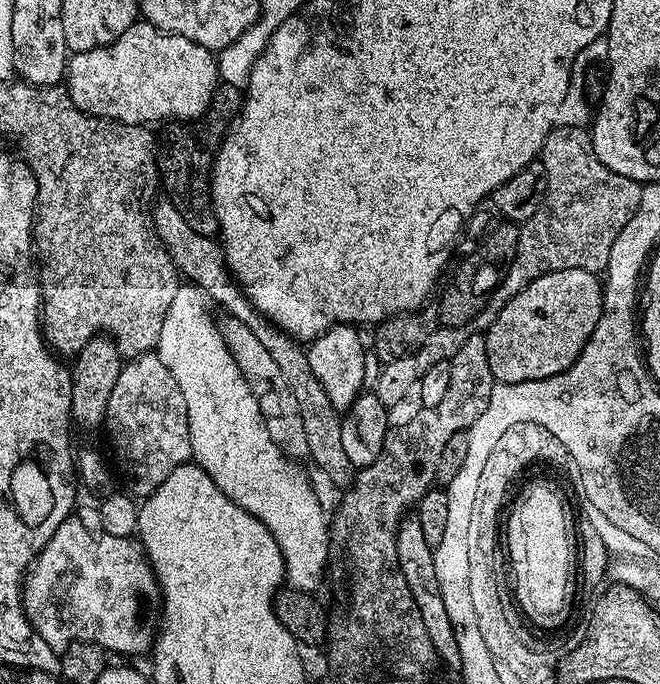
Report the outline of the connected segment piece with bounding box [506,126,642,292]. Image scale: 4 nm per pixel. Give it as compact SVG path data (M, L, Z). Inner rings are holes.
M557 126L546 138L544 148L538 157L539 163L544 165L548 181L546 194L540 209L519 225L520 237L514 258L506 269L507 275L512 276L512 292L520 292L534 278L547 272L558 270L574 270L585 268L587 272L603 273L610 262L610 250L616 241L616 235L626 226L626 222L638 210L640 190L642 185L637 180L626 178L622 174L614 174L594 154L592 138L588 128L578 126Z

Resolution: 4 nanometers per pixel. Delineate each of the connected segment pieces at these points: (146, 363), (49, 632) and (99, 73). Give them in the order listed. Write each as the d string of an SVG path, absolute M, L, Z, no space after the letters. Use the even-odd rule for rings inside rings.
M155 351L133 356L121 367L118 382L114 382L114 390L110 390L110 402L106 402L102 428L108 431L116 464L128 479L127 491L133 497L149 496L178 466L192 460L186 398L182 390L178 390L174 374L162 366L162 358Z
M73 514L61 522L25 575L22 585L24 613L32 629L46 641L50 650L61 654L76 640L96 644L109 654L121 652L124 656L140 656L143 652L144 655L151 653L162 623L162 593L144 547L132 536L92 533L78 516Z
M137 22L113 44L101 44L88 52L73 52L66 65L66 91L74 106L92 108L104 116L120 116L120 120L148 120L148 116L196 116L208 104L208 92L218 84L218 60L206 46L190 42L178 34L164 32L147 22Z

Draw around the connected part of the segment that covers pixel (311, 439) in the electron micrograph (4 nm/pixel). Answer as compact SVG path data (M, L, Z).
M166 204L160 205L156 213L156 225L160 229L160 235L164 237L165 244L176 257L176 263L188 272L189 276L196 277L208 292L212 293L214 300L220 300L217 309L223 310L227 315L238 318L238 322L244 322L250 328L251 333L266 346L266 351L274 358L280 373L284 375L286 386L290 386L290 394L298 402L298 410L302 410L302 427L306 429L306 446L308 456L318 467L324 471L324 476L332 484L351 485L354 479L354 469L350 458L346 458L346 450L342 447L342 419L341 413L333 407L326 398L326 390L322 390L322 382L314 378L314 370L310 370L308 353L302 345L289 343L287 337L280 336L279 332L272 331L264 321L259 321L255 312L248 311L243 296L236 293L236 289L225 280L224 267L220 263L220 255L216 248L209 244L208 240L196 236L192 229L185 225L180 216L176 215Z

